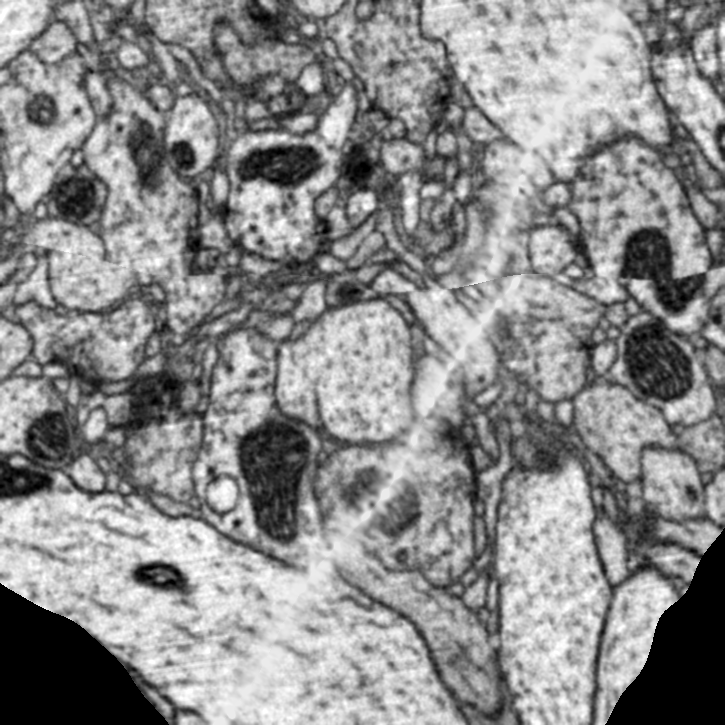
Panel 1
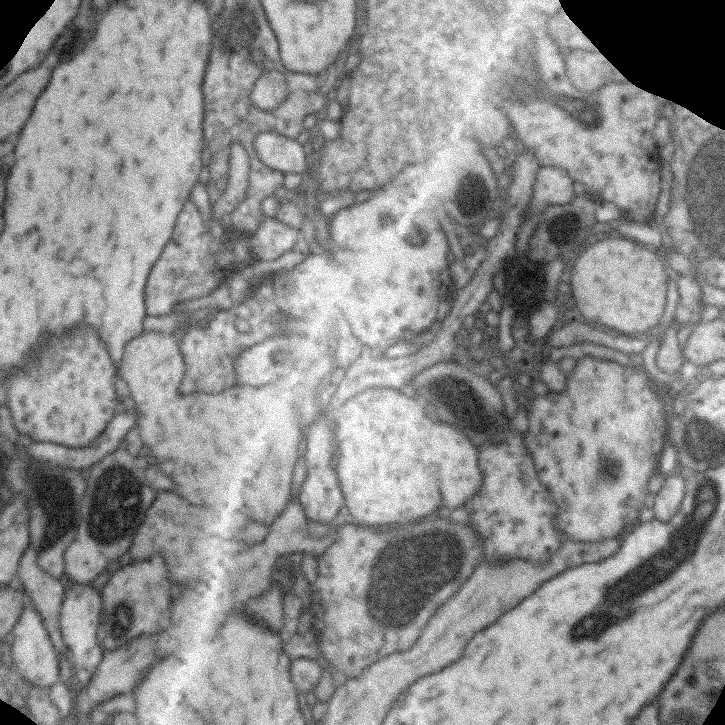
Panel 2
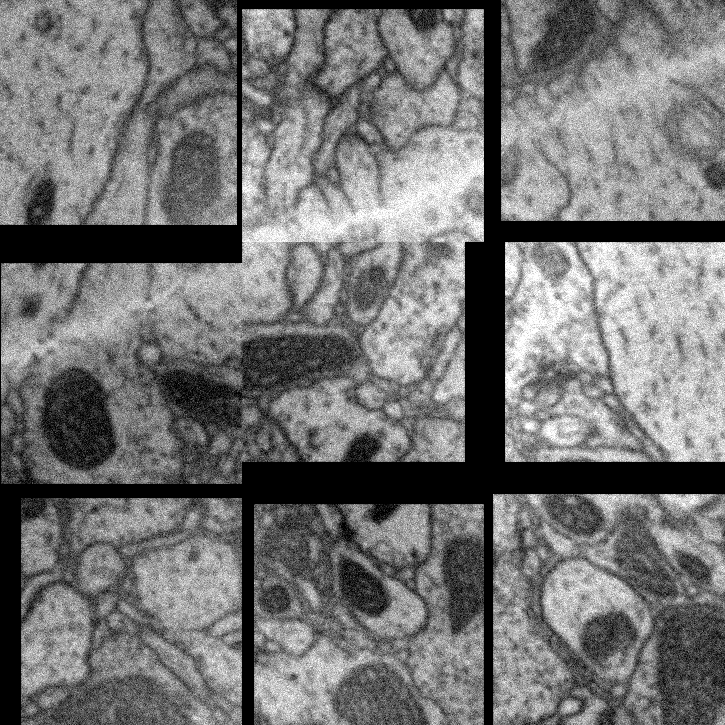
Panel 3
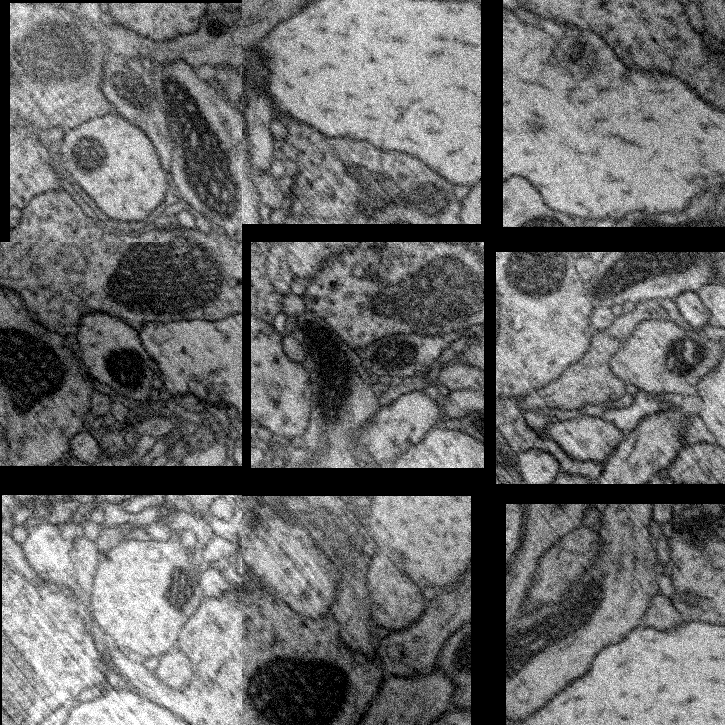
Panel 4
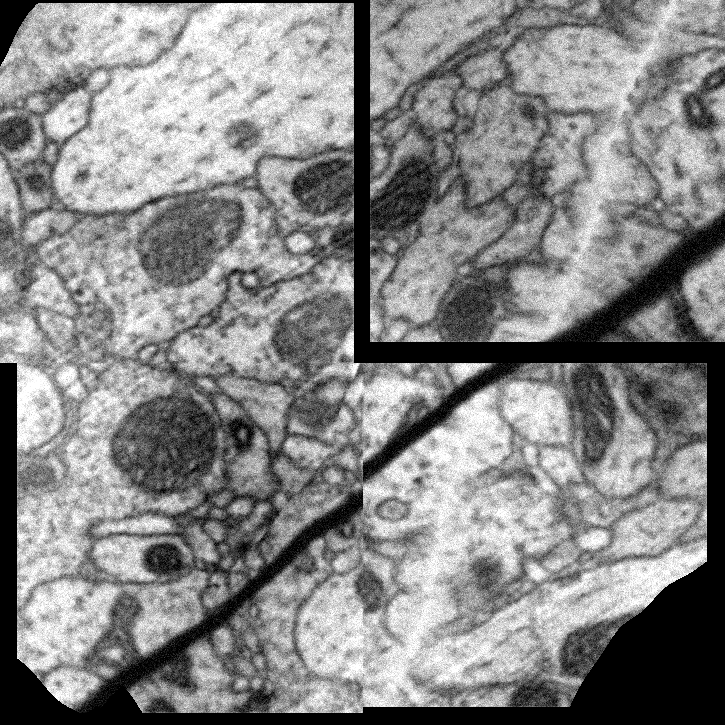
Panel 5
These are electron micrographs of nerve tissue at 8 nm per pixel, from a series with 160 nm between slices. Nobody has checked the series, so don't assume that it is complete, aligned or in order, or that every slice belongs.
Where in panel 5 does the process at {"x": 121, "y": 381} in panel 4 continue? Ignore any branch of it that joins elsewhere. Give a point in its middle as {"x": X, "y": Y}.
{"x": 166, "y": 556}

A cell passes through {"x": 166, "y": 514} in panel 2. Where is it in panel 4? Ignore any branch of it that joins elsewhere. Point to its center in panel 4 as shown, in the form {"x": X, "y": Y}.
{"x": 590, "y": 381}

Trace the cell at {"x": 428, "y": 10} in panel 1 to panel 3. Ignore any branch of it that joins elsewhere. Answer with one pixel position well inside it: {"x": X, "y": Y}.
{"x": 683, "y": 307}

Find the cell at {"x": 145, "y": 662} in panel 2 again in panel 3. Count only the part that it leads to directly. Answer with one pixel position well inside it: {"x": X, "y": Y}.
{"x": 353, "y": 51}

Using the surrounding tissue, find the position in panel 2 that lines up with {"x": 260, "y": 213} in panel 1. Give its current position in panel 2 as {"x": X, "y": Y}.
{"x": 407, "y": 279}

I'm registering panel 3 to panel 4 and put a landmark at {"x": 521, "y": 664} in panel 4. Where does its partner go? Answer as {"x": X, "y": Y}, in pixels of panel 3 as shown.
{"x": 118, "y": 192}

